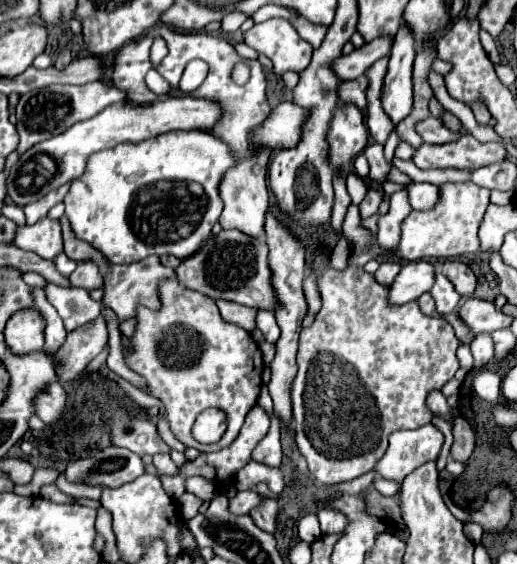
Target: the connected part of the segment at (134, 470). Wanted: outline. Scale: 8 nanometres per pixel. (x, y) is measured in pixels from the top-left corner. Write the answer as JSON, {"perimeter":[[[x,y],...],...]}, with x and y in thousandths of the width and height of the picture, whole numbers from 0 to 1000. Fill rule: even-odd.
{"perimeter":[[[209,791],[201,798],[190,798],[186,809],[139,816],[124,833],[132,855],[190,862],[197,869],[236,862],[275,840],[279,823],[271,809],[232,791]]]}

